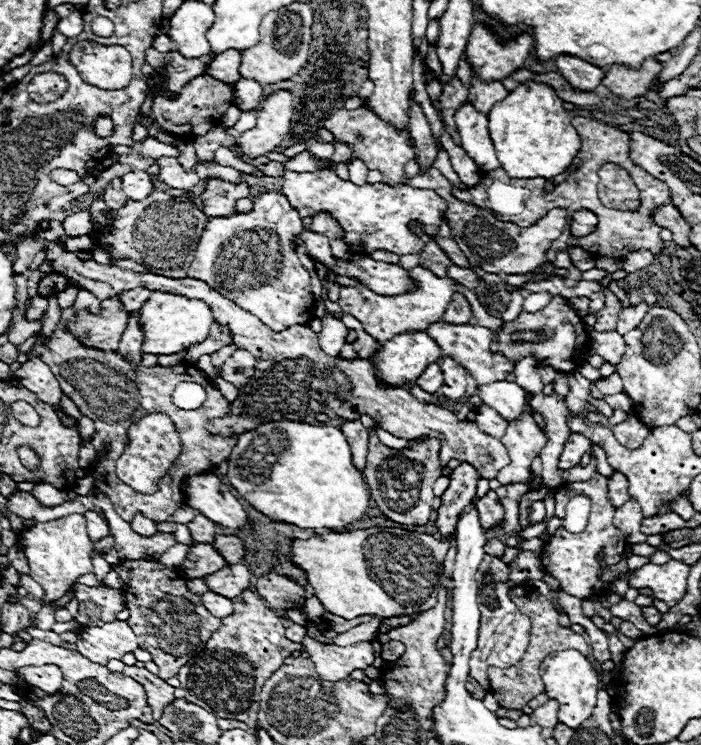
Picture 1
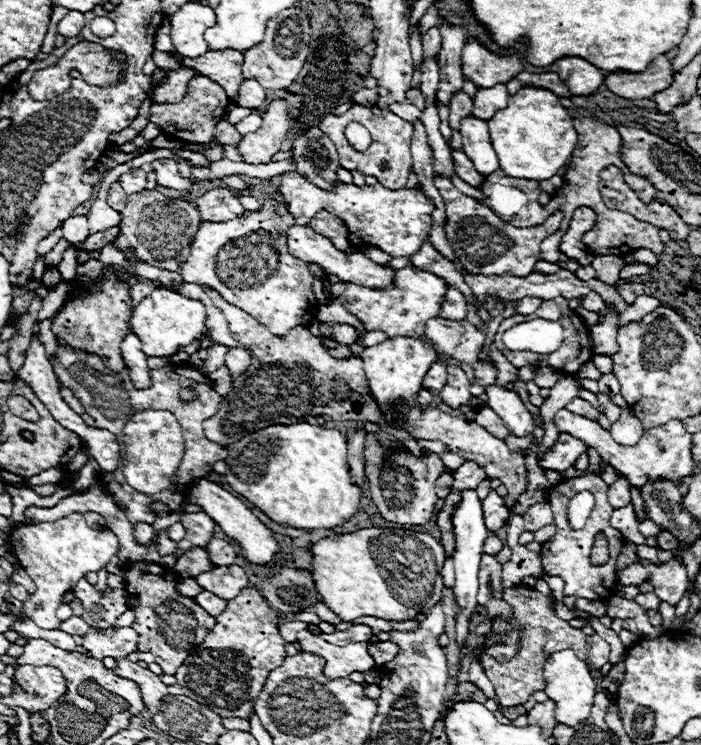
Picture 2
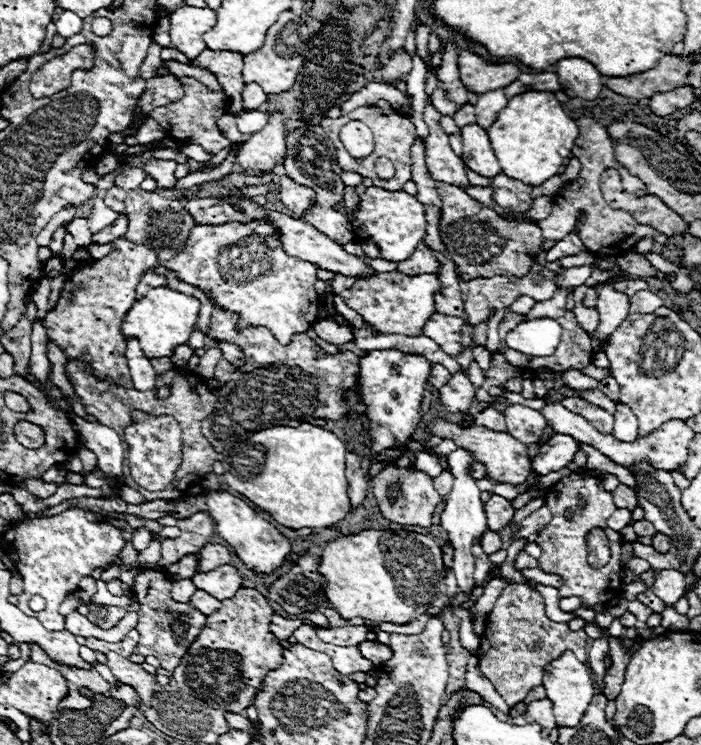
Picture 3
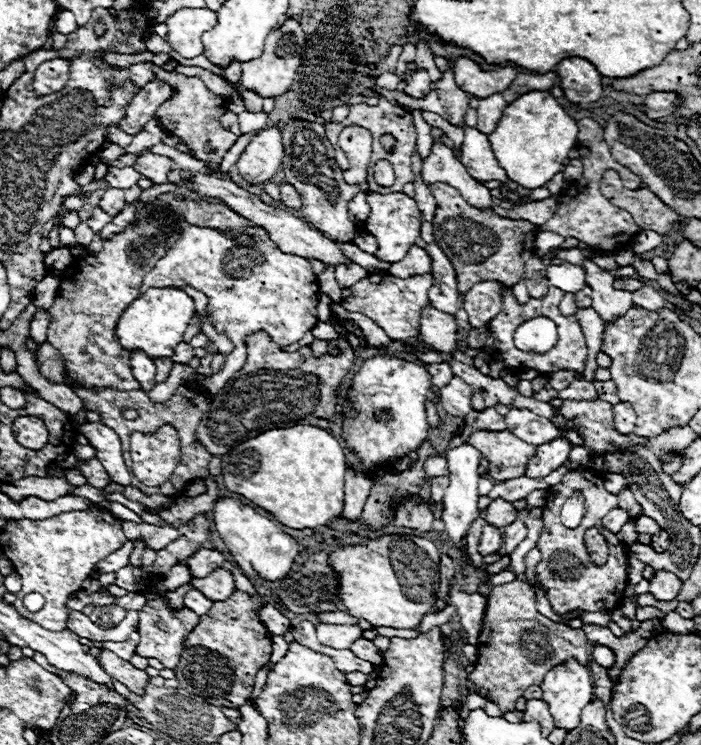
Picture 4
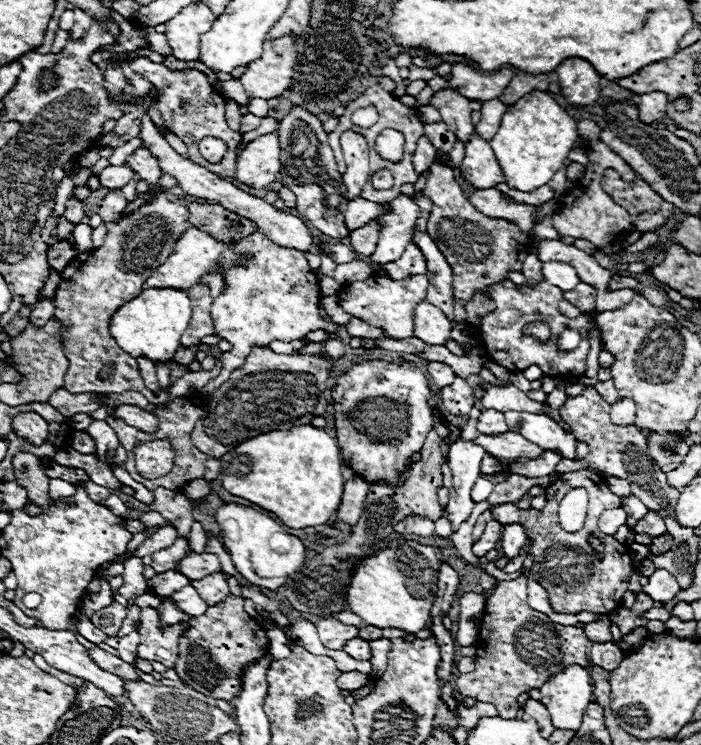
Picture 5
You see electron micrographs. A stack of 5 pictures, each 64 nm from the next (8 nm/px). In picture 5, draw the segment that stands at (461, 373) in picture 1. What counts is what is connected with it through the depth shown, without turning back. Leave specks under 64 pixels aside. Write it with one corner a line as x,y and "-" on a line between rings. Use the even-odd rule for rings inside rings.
456,376
450,386
444,386
440,390
440,394
444,400
444,408
450,414
456,414
456,416
470,414
470,410
474,406
474,390
470,388
470,384
464,378

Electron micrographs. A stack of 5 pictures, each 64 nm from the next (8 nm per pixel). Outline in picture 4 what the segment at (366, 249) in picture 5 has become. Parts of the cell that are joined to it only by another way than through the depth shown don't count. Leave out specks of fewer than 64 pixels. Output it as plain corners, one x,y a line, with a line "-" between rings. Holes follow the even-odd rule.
366,230
356,232
356,238
352,238
352,244
356,244
360,250
368,252
368,254
376,254
378,246
376,246
376,238
372,234
368,234

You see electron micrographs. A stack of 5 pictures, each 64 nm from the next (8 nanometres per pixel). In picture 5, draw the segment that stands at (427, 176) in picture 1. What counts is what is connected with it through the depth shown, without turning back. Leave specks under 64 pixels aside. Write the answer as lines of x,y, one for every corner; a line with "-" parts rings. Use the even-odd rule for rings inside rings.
434,163
430,167
423,193
440,208
440,212
434,212
434,217
428,218
426,232
436,242
436,246
444,250
444,258
448,258
448,264
452,266
452,290
456,298
470,302
476,290
482,286
508,278
508,272
522,270
524,258
532,252
530,238
522,234
516,224
478,212
466,200
449,167
-
448,172
452,172
452,175

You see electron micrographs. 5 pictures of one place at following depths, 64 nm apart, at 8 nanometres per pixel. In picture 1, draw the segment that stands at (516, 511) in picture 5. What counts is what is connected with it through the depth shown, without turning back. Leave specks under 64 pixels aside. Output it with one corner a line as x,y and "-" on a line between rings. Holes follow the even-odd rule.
490,490
484,498
476,500
476,510
484,530
492,530
504,520
504,506
494,490

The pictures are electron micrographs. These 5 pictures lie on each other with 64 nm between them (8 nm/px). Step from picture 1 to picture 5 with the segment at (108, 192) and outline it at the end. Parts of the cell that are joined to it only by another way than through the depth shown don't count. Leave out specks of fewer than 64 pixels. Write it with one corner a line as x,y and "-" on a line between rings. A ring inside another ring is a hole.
112,190
104,200
102,200
102,206
98,208
98,214
102,216
104,222
114,222
116,218
122,216
122,212
126,210
128,206
128,200
124,196
122,190

